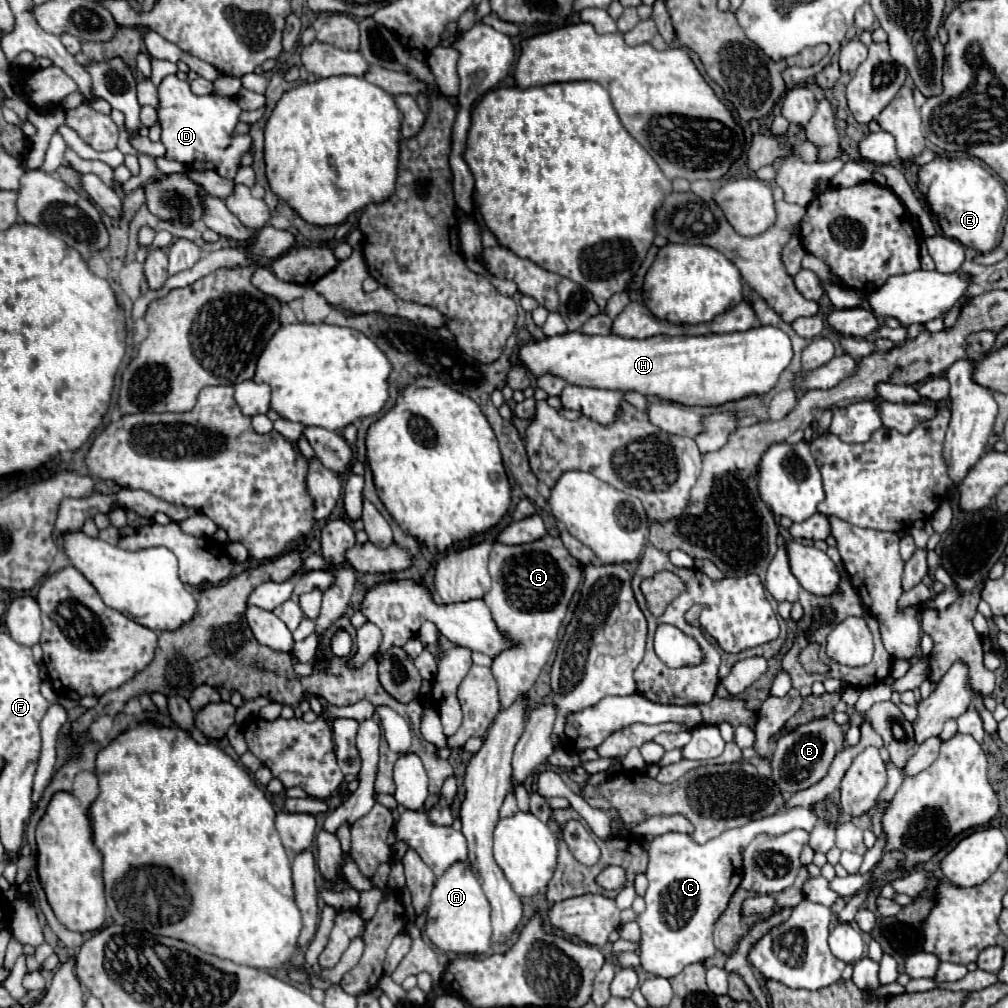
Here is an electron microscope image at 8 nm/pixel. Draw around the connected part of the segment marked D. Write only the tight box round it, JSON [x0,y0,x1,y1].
[158,75,250,179]

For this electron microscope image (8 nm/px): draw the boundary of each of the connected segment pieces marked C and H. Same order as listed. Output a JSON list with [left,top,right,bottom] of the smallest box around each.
[[614,807,816,977],[520,327,792,405]]

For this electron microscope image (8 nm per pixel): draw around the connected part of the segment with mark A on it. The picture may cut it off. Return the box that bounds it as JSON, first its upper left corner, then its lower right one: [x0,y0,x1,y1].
[426,861,492,953]

